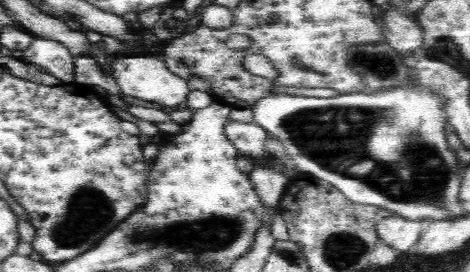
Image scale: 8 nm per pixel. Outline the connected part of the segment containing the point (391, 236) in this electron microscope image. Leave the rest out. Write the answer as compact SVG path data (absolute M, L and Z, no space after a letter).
M392 215L378 219L374 229L378 233L378 238L385 244L398 248L398 250L406 250L406 248L412 248L418 244L422 226L424 226L424 221L408 220L398 215Z

